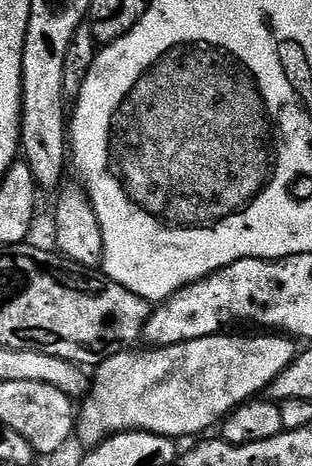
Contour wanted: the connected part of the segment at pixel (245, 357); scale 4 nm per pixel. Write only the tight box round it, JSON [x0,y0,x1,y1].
[77,332,295,448]

